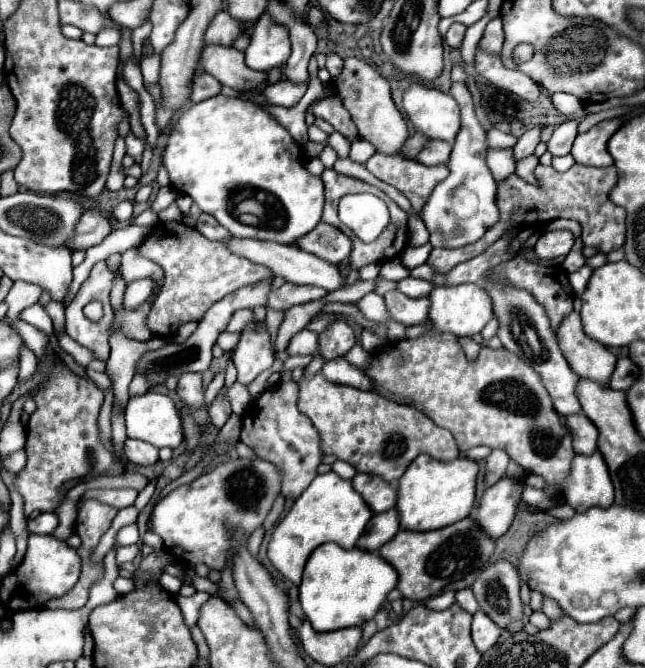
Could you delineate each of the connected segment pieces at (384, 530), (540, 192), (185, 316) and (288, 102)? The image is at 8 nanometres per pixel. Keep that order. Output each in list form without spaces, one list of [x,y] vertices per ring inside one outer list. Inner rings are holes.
[[[396,509],[378,513],[370,519],[370,525],[366,527],[366,533],[358,539],[358,549],[362,547],[364,551],[376,551],[380,549],[384,543],[388,543],[400,529],[398,523],[398,513]]]
[[[538,165],[534,169],[534,175],[540,181],[540,187],[528,185],[522,177],[516,173],[508,175],[506,179],[498,181],[498,191],[496,191],[496,205],[500,209],[500,221],[490,227],[480,241],[474,245],[466,245],[460,249],[432,249],[430,257],[426,263],[432,265],[436,273],[448,273],[454,269],[454,265],[468,261],[470,257],[476,257],[478,253],[486,251],[498,237],[504,237],[510,231],[522,229],[522,227],[538,227],[554,219],[574,219],[582,225],[582,243],[584,247],[596,247],[602,253],[610,253],[614,249],[620,249],[626,239],[626,211],[610,201],[610,191],[618,183],[618,173],[616,167],[590,167],[590,165],[572,165],[568,171],[560,173],[554,167],[544,167]]]
[[[160,223],[138,245],[138,255],[152,259],[164,269],[164,289],[154,301],[150,315],[146,317],[148,329],[158,337],[172,337],[188,321],[200,321],[204,313],[222,297],[260,281],[272,281],[274,273],[264,265],[254,265],[244,257],[234,257],[226,245],[208,241],[194,227],[184,223]]]
[[[278,81],[274,85],[266,85],[264,87],[264,93],[266,93],[266,99],[272,103],[272,105],[282,105],[282,107],[292,107],[294,103],[300,101],[300,97],[306,93],[306,87],[302,85],[294,85],[292,81]]]

